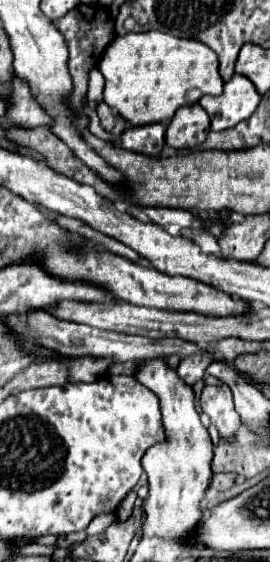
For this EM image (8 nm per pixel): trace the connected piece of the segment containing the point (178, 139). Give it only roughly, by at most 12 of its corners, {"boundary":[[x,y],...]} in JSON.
{"boundary":[[194,103],[180,107],[166,145],[192,149],[210,131],[210,117]]}

